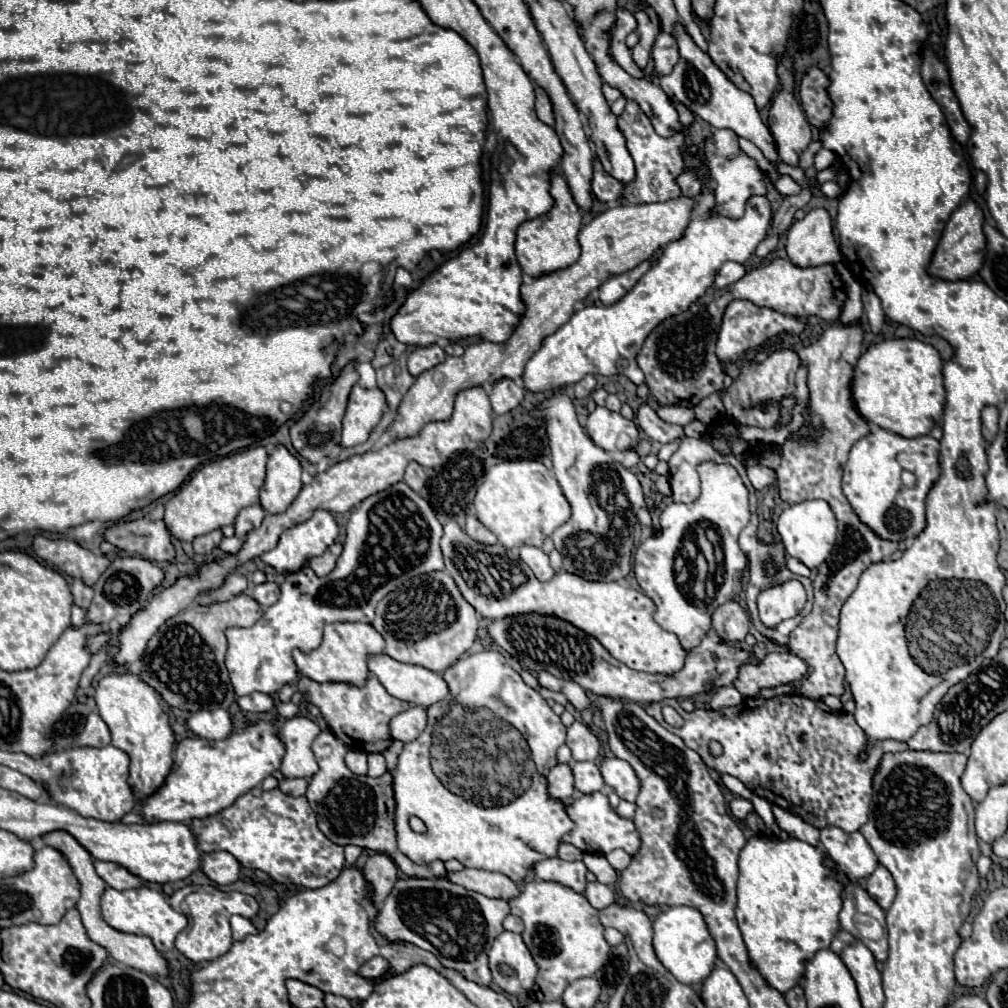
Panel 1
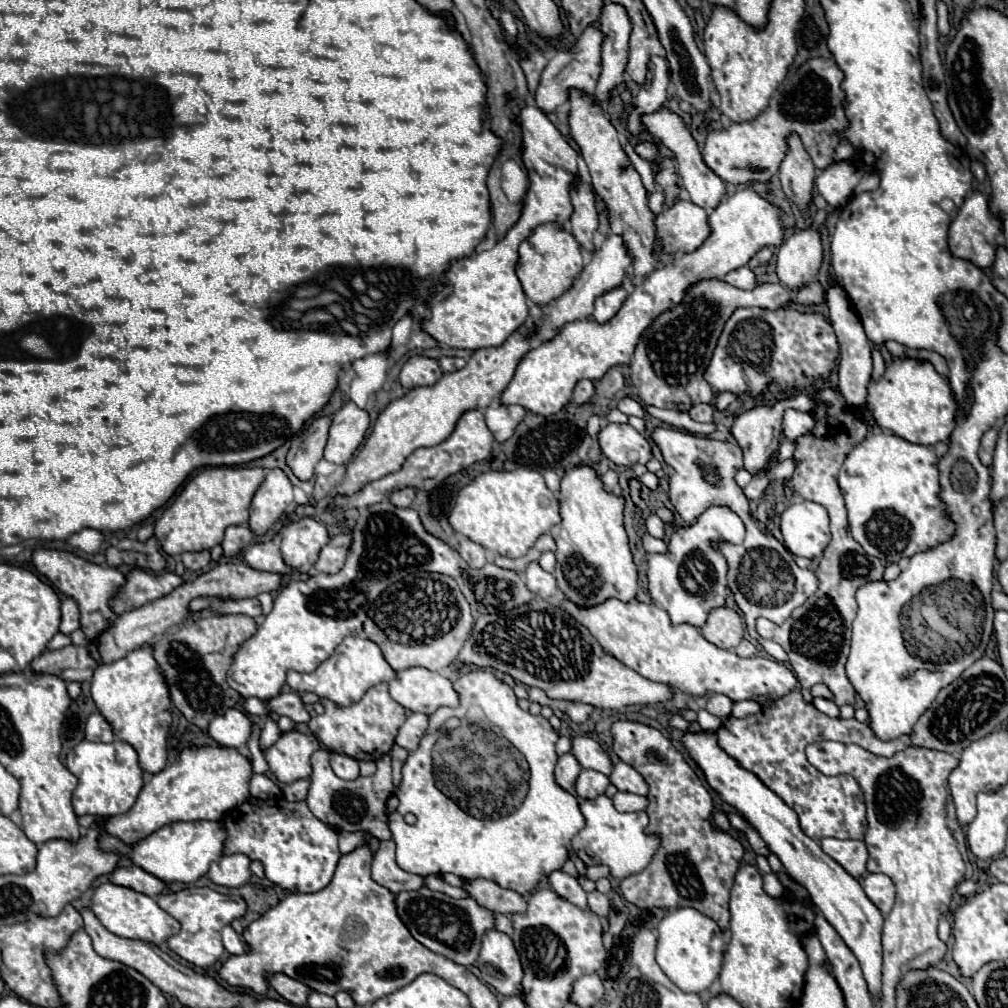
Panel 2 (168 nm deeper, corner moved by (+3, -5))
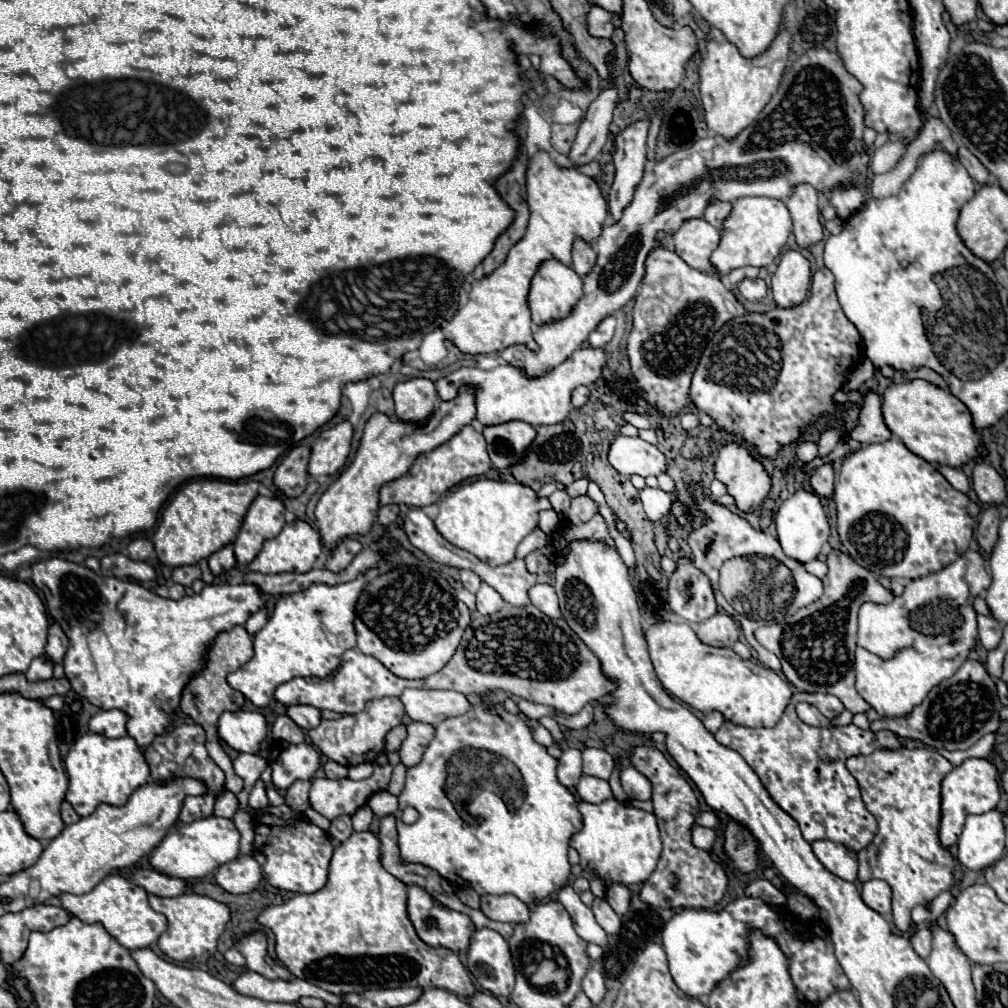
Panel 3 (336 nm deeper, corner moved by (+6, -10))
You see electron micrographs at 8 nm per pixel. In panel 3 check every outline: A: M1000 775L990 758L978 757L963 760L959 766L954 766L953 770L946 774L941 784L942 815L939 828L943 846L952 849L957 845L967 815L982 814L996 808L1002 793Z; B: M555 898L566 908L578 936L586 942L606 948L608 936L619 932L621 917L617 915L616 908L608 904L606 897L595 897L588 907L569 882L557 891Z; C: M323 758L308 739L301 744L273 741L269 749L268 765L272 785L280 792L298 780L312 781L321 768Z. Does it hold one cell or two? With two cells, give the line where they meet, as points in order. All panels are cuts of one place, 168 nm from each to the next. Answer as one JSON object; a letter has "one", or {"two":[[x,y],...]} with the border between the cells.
{"A":"one","B":{"two":[[591,907],[595,921],[608,935]]},"C":"one"}

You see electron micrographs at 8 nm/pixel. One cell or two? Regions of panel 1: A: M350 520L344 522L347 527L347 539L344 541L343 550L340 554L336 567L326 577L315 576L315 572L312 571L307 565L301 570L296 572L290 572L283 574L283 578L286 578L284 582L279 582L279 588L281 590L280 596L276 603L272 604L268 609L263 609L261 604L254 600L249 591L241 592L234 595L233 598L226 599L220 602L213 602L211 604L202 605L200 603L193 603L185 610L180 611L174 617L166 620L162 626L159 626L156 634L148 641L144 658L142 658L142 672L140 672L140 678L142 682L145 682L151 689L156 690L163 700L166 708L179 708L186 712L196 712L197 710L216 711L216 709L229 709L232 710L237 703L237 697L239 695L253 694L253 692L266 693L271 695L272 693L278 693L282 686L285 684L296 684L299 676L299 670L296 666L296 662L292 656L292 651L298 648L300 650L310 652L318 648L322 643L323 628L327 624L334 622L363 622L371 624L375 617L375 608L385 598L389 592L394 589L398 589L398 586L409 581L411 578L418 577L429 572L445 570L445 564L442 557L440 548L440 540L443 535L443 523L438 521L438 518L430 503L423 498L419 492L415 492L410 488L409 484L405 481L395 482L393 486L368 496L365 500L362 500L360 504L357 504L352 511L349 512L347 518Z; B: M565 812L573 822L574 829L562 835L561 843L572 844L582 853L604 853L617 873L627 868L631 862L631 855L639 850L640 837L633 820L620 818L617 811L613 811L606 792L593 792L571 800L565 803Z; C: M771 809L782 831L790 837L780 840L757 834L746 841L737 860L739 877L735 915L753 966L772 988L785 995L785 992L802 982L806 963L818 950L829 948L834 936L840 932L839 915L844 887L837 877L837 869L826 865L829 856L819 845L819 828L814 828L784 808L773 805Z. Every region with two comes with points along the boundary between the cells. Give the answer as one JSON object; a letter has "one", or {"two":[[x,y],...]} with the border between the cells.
{"A":{"two":[[263,609],[261,616],[252,625],[230,626],[224,632],[224,665],[237,696]]},"B":{"two":[[604,854],[611,849],[620,848],[630,855]]},"C":{"two":[[790,837],[798,837],[818,845]]}}

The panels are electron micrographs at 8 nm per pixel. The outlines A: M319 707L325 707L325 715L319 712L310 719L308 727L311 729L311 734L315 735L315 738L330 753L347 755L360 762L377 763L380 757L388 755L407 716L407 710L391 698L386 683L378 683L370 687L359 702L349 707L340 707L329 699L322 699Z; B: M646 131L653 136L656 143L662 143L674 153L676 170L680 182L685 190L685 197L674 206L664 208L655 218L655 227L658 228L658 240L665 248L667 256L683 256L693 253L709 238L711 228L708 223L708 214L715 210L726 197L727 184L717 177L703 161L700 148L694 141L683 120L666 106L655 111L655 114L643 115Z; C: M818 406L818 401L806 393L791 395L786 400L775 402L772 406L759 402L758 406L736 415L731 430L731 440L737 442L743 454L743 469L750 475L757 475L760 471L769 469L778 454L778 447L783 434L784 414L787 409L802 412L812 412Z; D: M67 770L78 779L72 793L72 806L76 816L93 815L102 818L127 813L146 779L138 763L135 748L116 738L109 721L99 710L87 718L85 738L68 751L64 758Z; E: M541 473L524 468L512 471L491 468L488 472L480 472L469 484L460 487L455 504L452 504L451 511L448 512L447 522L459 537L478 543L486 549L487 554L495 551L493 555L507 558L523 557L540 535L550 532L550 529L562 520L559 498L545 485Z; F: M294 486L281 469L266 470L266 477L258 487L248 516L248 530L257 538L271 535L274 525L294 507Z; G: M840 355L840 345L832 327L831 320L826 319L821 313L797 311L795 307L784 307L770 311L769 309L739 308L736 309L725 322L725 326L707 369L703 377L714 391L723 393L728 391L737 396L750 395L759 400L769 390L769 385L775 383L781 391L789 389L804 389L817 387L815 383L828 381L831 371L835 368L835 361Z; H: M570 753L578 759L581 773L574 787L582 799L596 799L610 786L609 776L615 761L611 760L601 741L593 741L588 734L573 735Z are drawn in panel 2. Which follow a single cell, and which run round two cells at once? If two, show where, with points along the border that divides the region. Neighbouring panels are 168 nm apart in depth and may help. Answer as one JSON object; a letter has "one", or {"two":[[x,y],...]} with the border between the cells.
{"A":"one","B":{"two":[[686,196],[698,204],[709,212]]},"C":"one","D":{"two":[[85,738],[102,742],[109,742],[116,738]]},"E":"one","F":"one","G":"one","H":{"two":[[582,768],[598,770],[608,776]]}}

